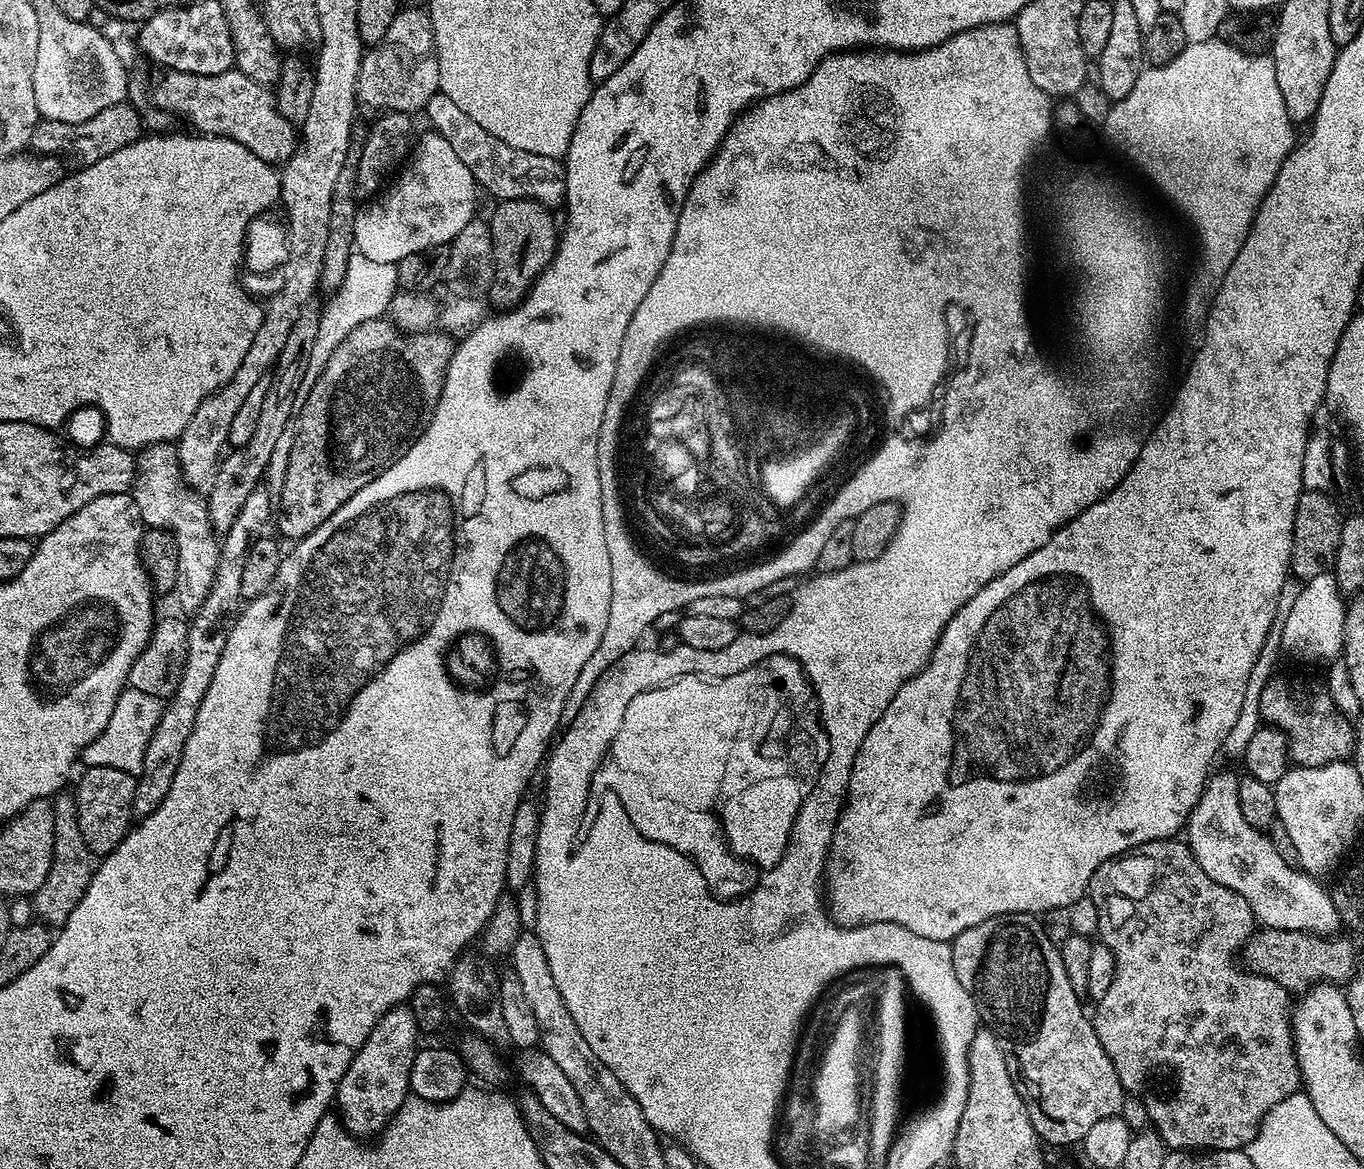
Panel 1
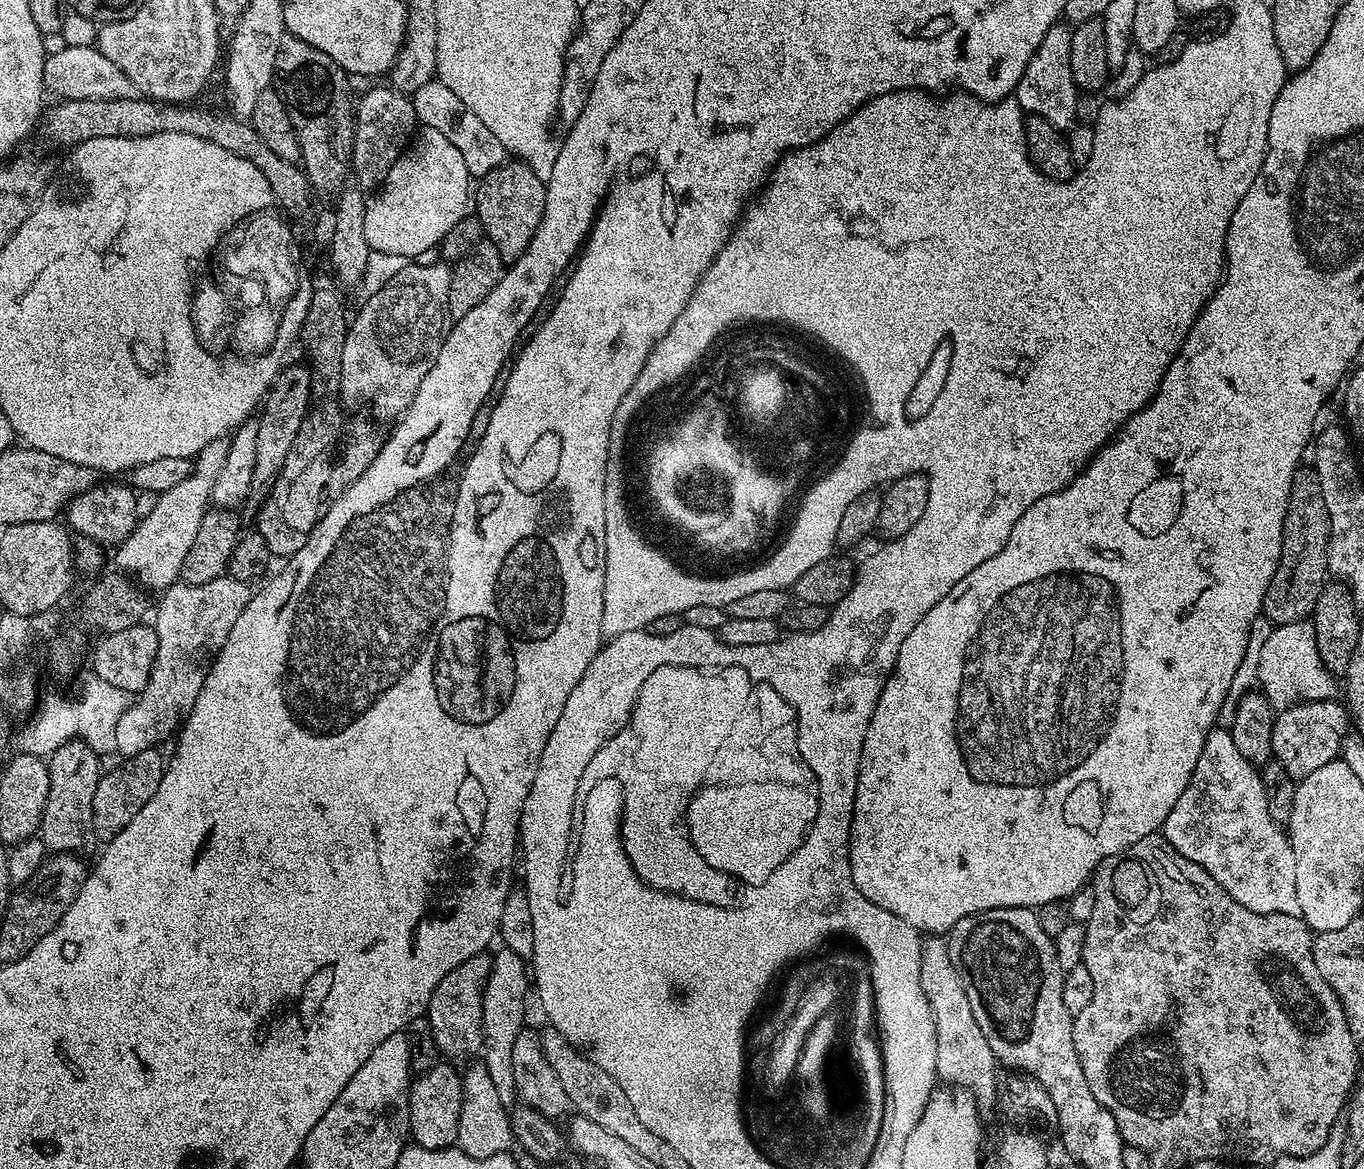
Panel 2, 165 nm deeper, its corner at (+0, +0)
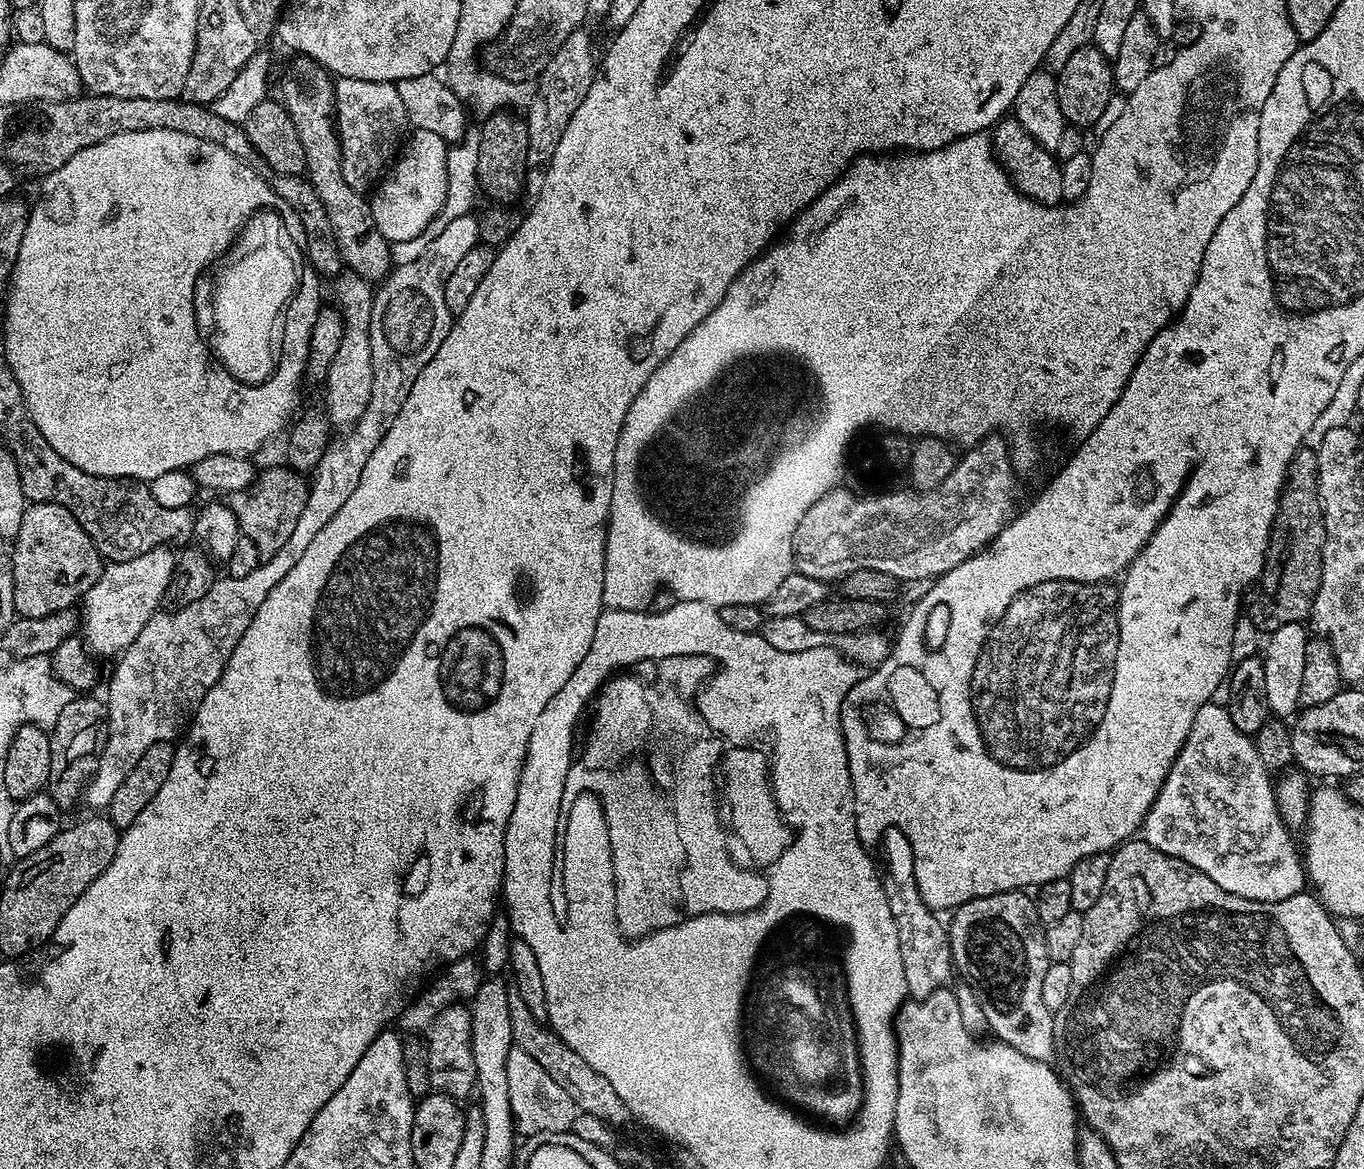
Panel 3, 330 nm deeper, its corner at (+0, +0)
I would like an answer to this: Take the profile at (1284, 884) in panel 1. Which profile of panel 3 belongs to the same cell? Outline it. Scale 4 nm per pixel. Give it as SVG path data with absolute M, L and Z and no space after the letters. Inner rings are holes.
M1216 703L1204 704L1202 710L1198 710L1198 714L1194 714L1194 726L1190 726L1190 734L1186 738L1174 766L1168 771L1168 776L1164 780L1158 798L1154 798L1152 809L1146 814L1142 825L1142 838L1162 854L1170 854L1174 858L1194 866L1194 870L1202 870L1202 874L1206 874L1206 878L1218 882L1218 886L1222 886L1222 890L1230 890L1230 894L1238 894L1238 898L1250 898L1254 902L1282 902L1294 894L1305 891L1306 868L1302 863L1301 855L1298 853L1297 845L1295 848L1292 842L1294 840L1293 835L1278 814L1274 780L1268 767L1262 762L1262 758L1258 758L1255 739L1242 734L1242 730L1238 730L1238 726L1234 726L1234 721L1231 720L1227 707L1223 703Z

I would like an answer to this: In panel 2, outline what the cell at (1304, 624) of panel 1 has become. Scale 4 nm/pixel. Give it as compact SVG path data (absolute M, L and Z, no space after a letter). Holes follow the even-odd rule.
M1311 619L1278 624L1273 627L1270 638L1266 638L1266 646L1262 646L1262 658L1258 666L1258 688L1265 698L1272 703L1273 709L1293 708L1295 704L1305 704L1315 700L1335 700L1338 680L1333 673L1326 670L1322 658L1318 654L1318 642Z

